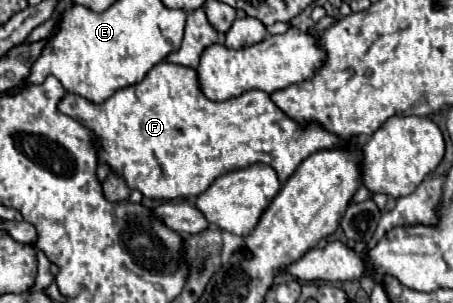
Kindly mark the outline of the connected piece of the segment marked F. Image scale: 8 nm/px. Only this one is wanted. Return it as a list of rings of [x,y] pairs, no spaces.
[[[172,62],[156,64],[140,84],[126,86],[114,92],[102,104],[92,104],[76,94],[66,94],[60,100],[58,110],[78,120],[80,124],[84,124],[96,134],[100,160],[114,170],[108,174],[108,178],[102,184],[106,198],[112,202],[126,200],[130,196],[130,188],[140,190],[146,198],[152,198],[152,200],[176,200],[184,196],[194,198],[202,194],[218,176],[238,168],[248,168],[254,164],[266,164],[274,168],[278,174],[278,180],[284,184],[300,166],[300,162],[306,160],[310,154],[318,150],[348,146],[348,140],[340,138],[334,132],[328,132],[316,122],[300,126],[296,120],[286,116],[272,102],[268,92],[262,92],[262,90],[248,90],[242,96],[236,96],[224,102],[212,102],[202,94],[196,70],[188,66],[172,64]]]

